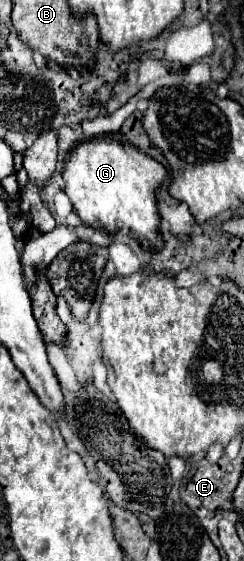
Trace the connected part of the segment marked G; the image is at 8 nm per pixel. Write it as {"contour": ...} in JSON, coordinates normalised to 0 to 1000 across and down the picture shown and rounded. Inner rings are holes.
{"contour":[[[410,242],[352,250],[295,267],[287,289],[270,292],[254,314],[270,321],[262,342],[295,357],[344,399],[418,406],[451,417],[516,410],[574,431],[590,446],[615,449],[672,442],[672,424],[656,414],[648,339],[680,324],[689,303],[656,289],[574,271],[549,257]]]}

